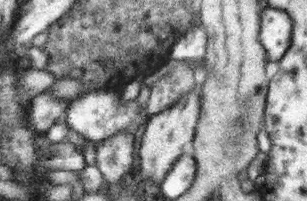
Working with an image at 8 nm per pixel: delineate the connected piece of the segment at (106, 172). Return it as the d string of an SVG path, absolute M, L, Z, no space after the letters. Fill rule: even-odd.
M133 130L121 133L96 144L97 167L108 184L121 181L133 167L137 137Z

